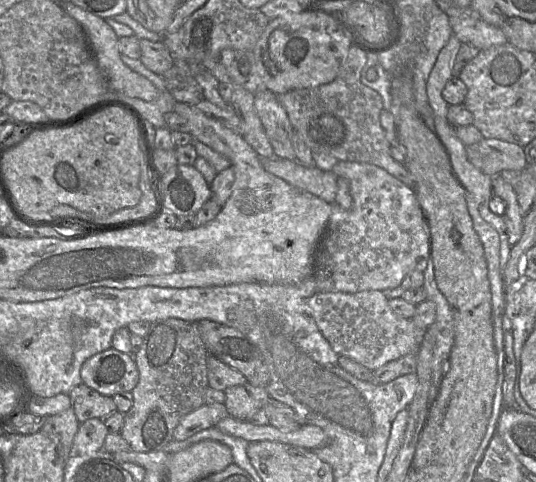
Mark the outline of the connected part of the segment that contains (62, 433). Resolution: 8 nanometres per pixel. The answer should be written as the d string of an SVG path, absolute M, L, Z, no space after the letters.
M73 407L45 419L45 423L41 431L54 434L59 438L61 444L61 457L63 461L67 461L70 456L70 451L73 439L78 431L80 422L78 421Z

